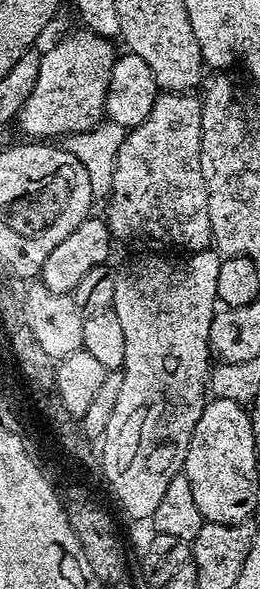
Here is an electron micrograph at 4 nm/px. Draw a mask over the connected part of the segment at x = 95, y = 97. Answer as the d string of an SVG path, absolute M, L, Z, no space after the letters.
M84 26L78 29L41 52L35 90L31 90L27 102L23 102L19 117L19 125L29 135L26 137L64 138L73 132L91 130L102 119L111 66L119 52L113 49L114 41L110 37L90 32Z

